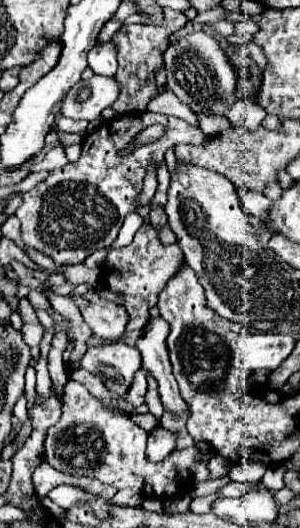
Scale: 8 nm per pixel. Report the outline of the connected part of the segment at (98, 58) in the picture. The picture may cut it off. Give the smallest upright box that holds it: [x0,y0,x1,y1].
[87,42,117,76]

